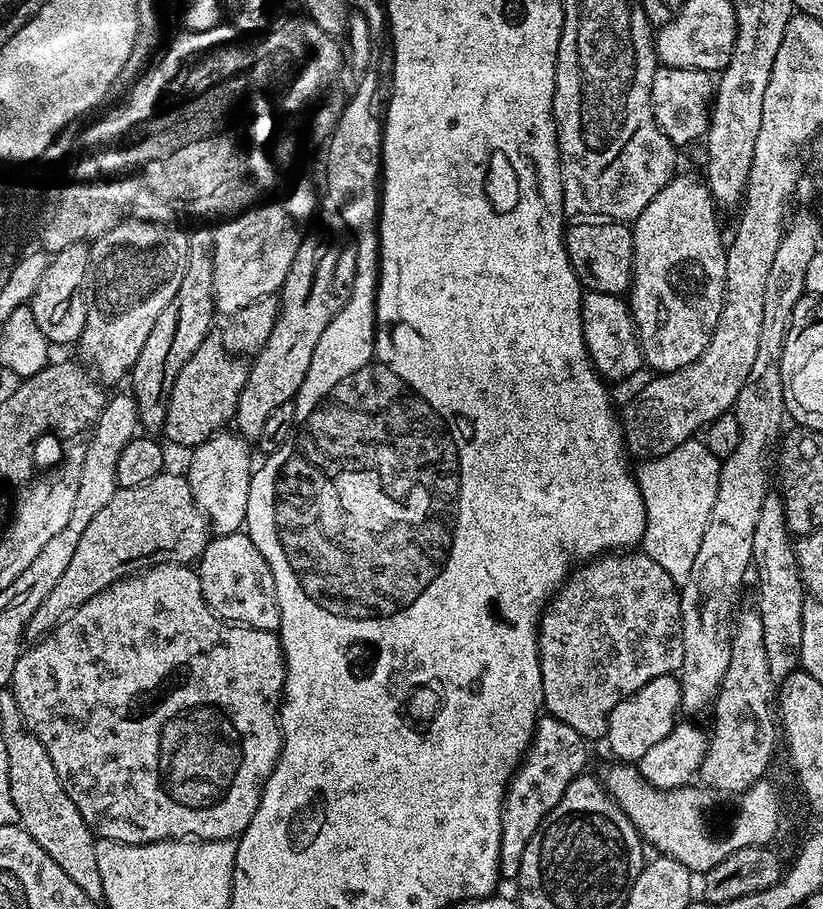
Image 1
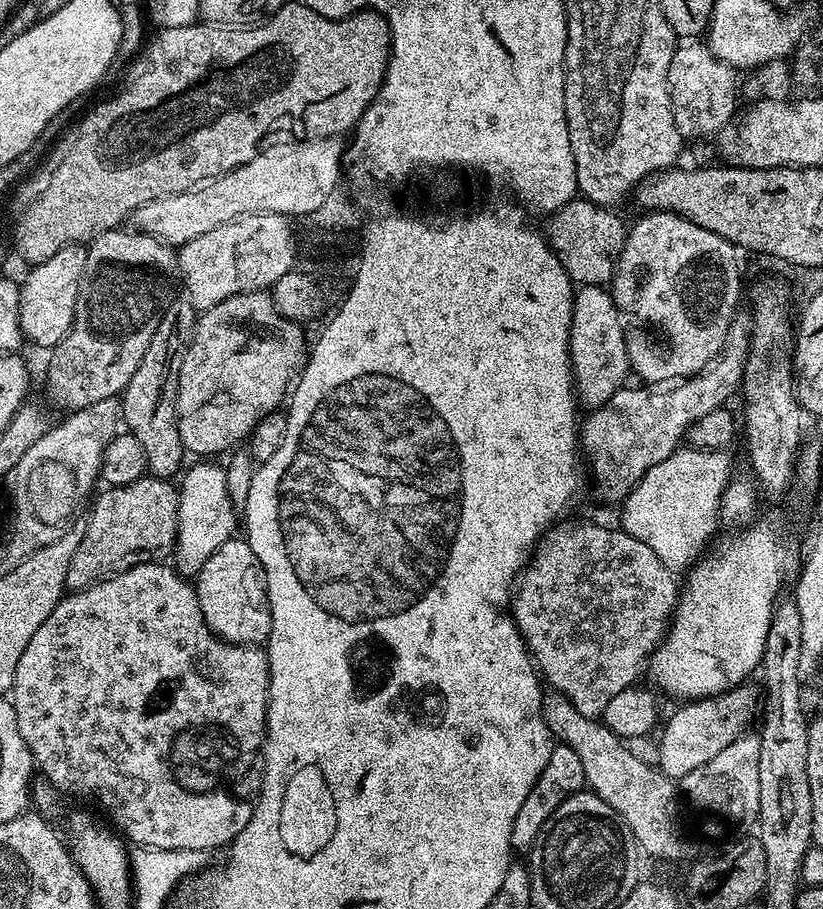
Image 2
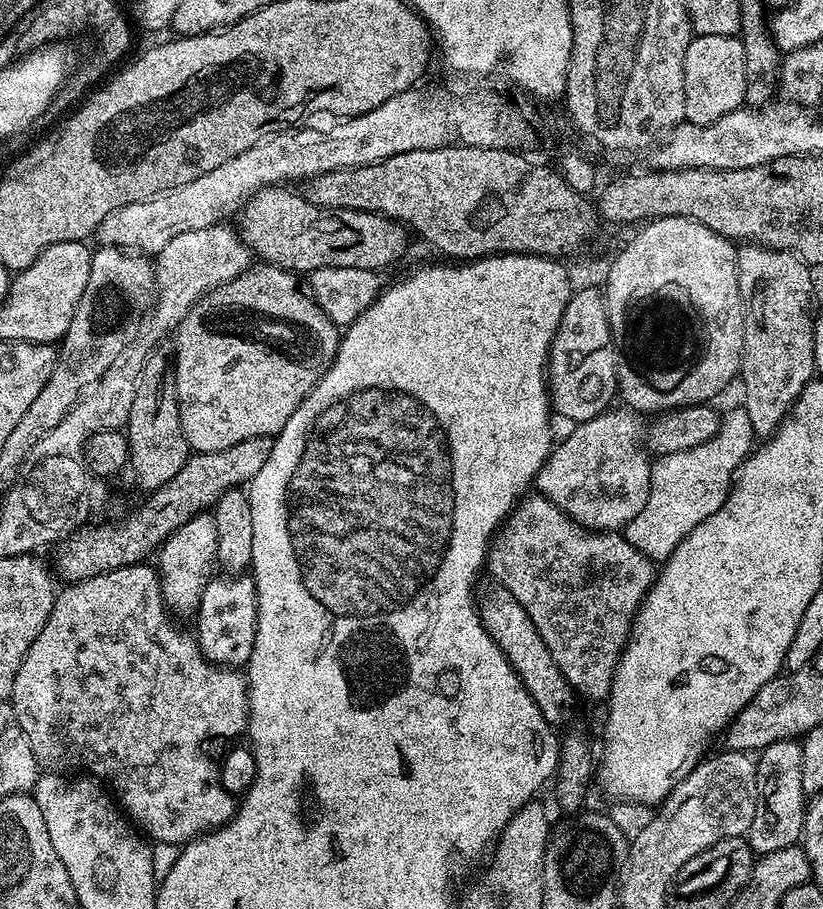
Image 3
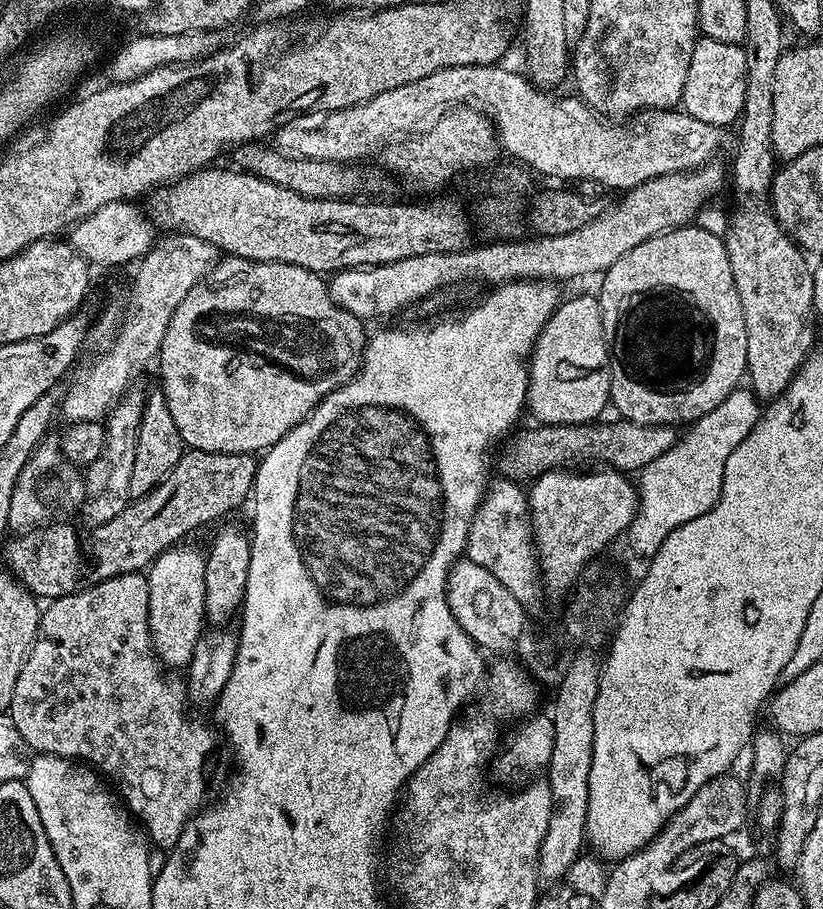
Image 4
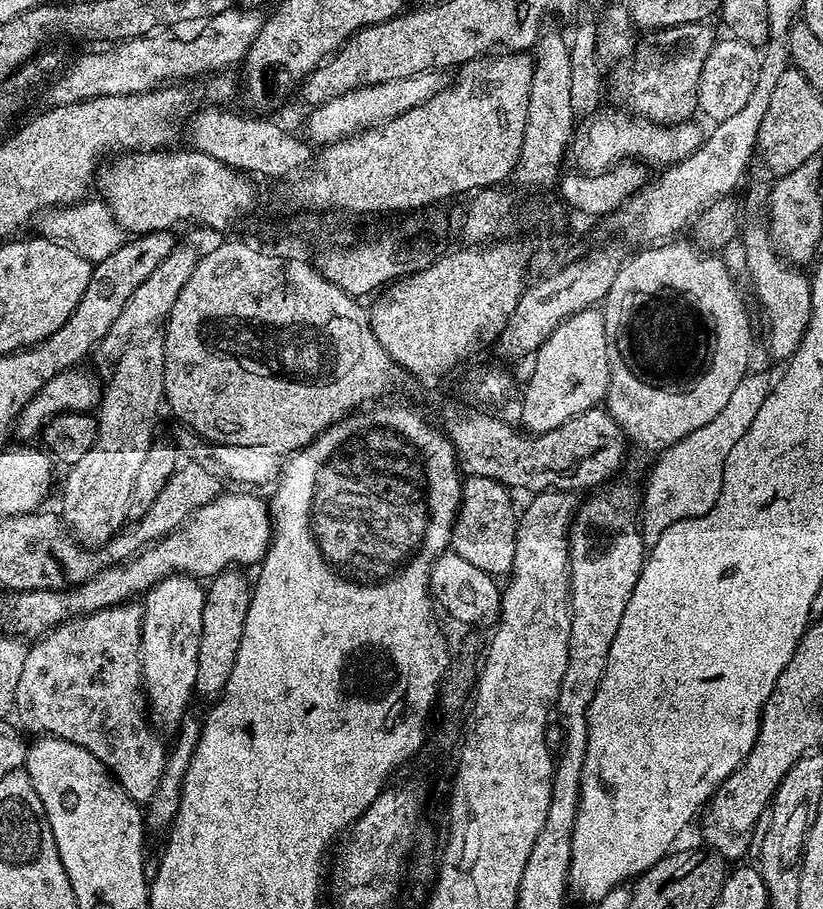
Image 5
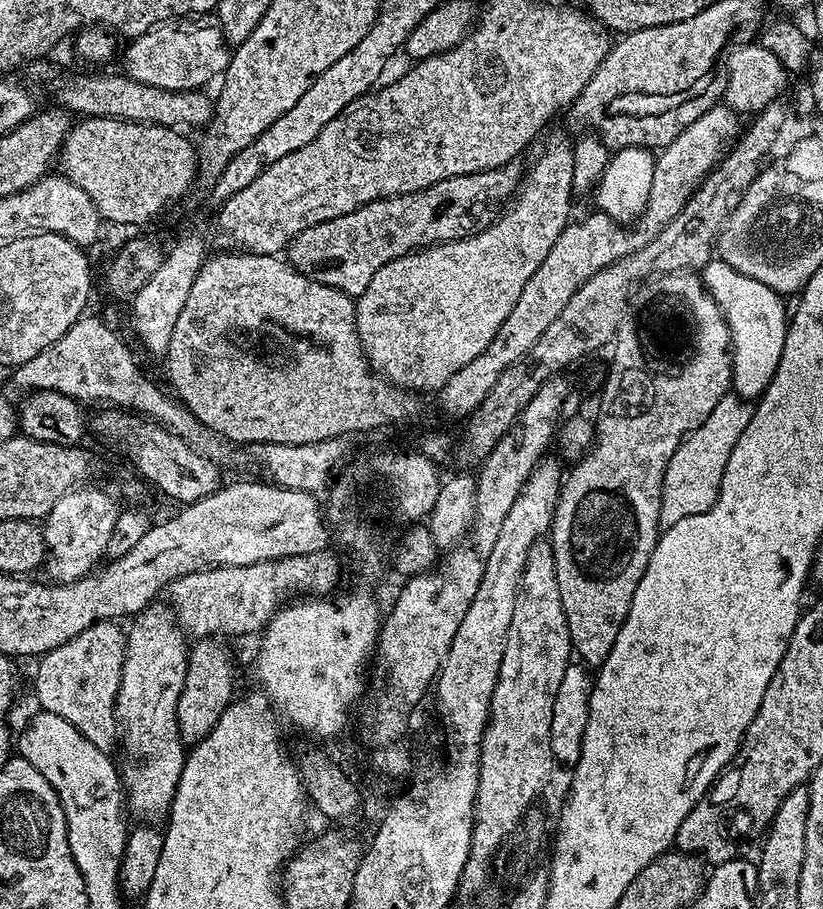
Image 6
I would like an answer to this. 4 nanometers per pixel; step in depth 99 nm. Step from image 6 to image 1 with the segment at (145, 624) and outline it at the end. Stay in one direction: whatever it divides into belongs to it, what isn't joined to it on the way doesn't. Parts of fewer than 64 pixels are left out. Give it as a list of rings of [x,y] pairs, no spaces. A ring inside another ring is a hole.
[[[221,430],[197,448],[191,449],[192,461],[186,469],[188,485],[198,510],[206,517],[215,535],[234,534],[245,527],[246,502],[250,498],[250,482],[254,471],[248,448],[249,441],[243,436],[232,430]]]

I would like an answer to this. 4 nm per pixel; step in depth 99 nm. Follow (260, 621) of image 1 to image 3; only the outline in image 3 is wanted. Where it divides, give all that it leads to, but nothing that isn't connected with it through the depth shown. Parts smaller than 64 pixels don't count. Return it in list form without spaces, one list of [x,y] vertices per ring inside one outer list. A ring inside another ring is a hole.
[[[216,574],[209,580],[206,590],[202,590],[200,606],[195,613],[196,632],[194,639],[200,645],[200,652],[212,664],[239,669],[247,665],[254,648],[254,634],[258,622],[258,602],[256,601],[256,581],[248,574]]]

